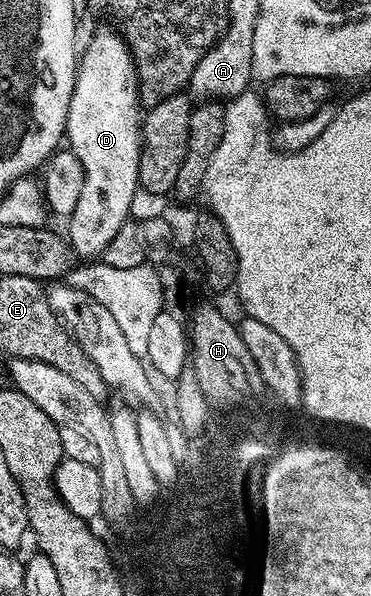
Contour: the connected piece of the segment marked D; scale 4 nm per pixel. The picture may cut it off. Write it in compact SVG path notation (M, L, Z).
M112 27L101 28L83 48L77 61L77 77L71 94L71 106L67 110L64 139L83 170L83 188L75 210L67 217L69 232L67 239L78 257L100 257L108 243L115 238L120 228L130 219L131 198L139 189L139 162L141 154L142 113L139 109L139 81L133 56L124 40Z

